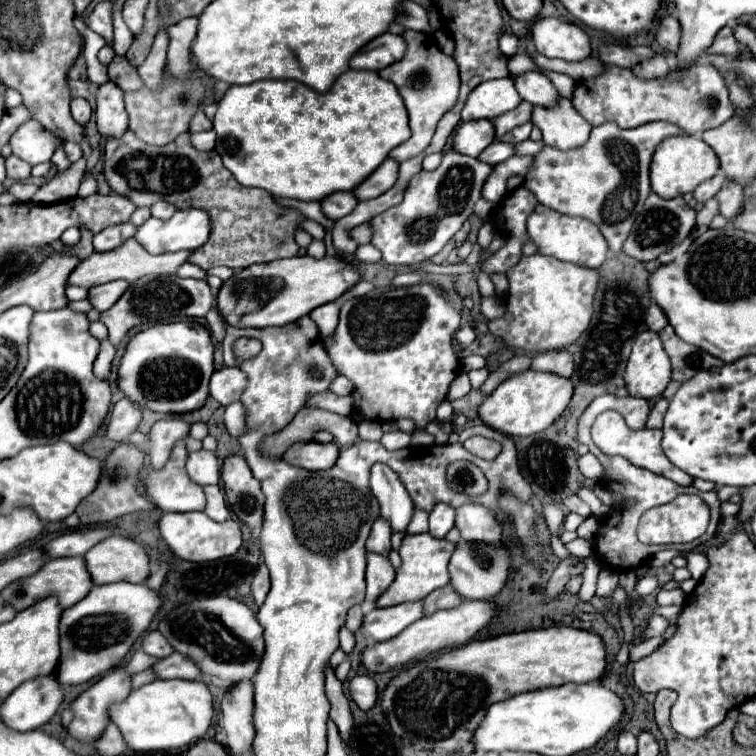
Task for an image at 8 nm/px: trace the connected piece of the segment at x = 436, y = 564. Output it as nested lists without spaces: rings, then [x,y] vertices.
[[[428,532],[426,534],[406,534],[400,546],[400,558],[402,566],[396,572],[396,580],[392,586],[378,598],[376,606],[396,606],[402,602],[418,602],[424,600],[432,590],[444,588],[450,584],[450,572],[448,572],[448,562],[450,556],[454,554],[456,544],[448,542],[446,538],[434,538]]]

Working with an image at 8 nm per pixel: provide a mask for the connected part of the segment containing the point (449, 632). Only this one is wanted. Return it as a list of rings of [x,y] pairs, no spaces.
[[[464,600],[458,608],[450,610],[438,610],[432,616],[420,618],[414,624],[410,624],[406,630],[402,630],[392,640],[376,642],[372,646],[366,646],[362,652],[362,664],[368,672],[388,672],[398,666],[404,666],[408,662],[416,662],[432,652],[444,650],[444,648],[456,648],[464,646],[480,628],[484,628],[494,618],[494,606],[490,602],[470,602]]]

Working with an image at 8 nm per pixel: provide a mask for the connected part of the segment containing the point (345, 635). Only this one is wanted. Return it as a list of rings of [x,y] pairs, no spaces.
[[[343,626],[339,632],[339,642],[340,648],[342,648],[346,654],[349,654],[355,646],[355,637],[345,626]]]

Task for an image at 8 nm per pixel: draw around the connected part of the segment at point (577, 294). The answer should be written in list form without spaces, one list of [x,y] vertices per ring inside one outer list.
[[[534,254],[524,256],[506,276],[510,282],[506,314],[498,320],[490,320],[488,328],[508,346],[526,354],[568,348],[588,328],[600,282],[598,270],[574,266],[544,254]]]

